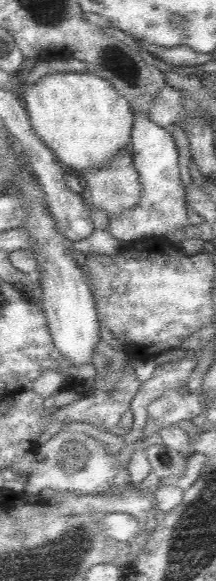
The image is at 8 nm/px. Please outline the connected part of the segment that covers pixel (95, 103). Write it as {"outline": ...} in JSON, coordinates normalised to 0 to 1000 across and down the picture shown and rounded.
{"outline":[[[231,122],[167,145],[93,146],[93,158],[157,229],[241,258],[264,281],[292,289],[389,294],[398,289],[481,286],[606,244],[620,193],[528,148],[481,134],[407,124]]]}

